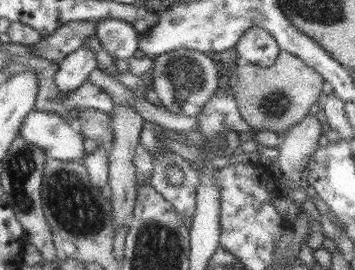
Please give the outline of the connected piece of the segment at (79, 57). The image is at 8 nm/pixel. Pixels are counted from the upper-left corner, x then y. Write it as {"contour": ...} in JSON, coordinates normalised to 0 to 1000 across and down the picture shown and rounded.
{"contour":[[[234,167],[169,226],[163,270],[152,293],[155,315],[169,344],[211,337],[225,315],[248,300],[254,270],[268,252],[265,189]]]}

